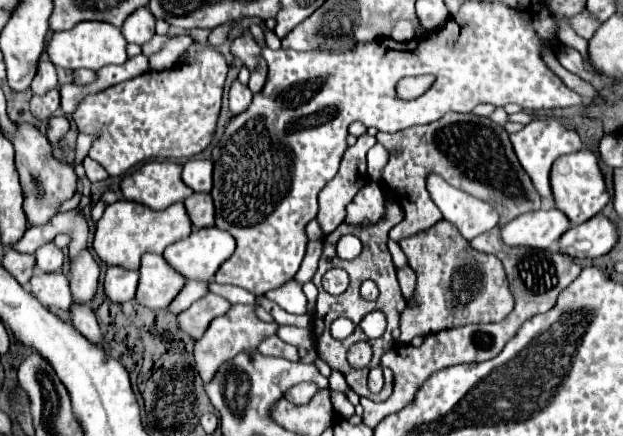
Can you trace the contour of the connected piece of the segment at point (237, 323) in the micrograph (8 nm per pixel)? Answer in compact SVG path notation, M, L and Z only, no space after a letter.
M232 305L232 309L226 315L214 319L214 323L210 323L210 327L206 329L206 335L196 341L196 345L194 345L196 369L204 383L214 379L214 375L218 373L218 367L222 363L226 363L226 359L234 359L234 355L238 355L242 351L252 351L264 339L276 335L278 323L264 323L256 317L254 309L256 309L256 305Z

